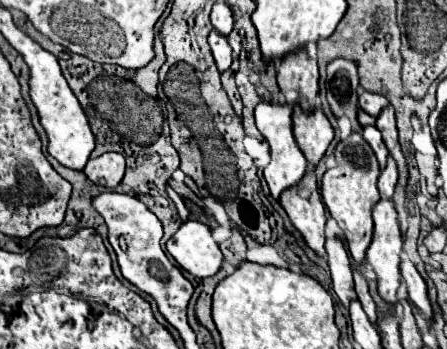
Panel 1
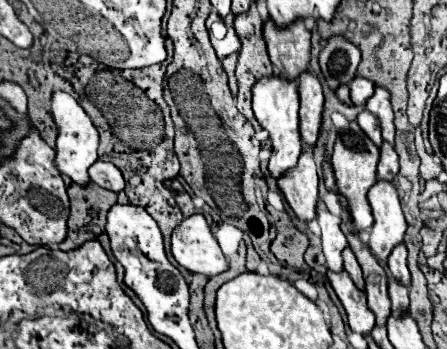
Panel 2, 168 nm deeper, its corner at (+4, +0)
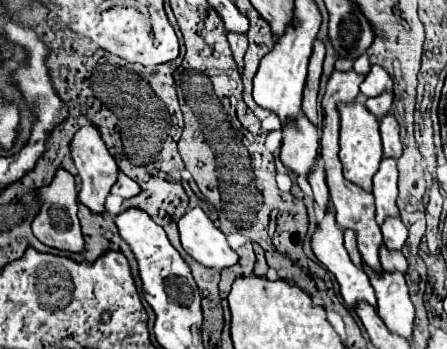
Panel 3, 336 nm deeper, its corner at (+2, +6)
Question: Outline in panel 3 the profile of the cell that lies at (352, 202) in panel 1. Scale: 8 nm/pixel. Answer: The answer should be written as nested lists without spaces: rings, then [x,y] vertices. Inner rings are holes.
[[[360,102],[342,104],[338,106],[338,110],[340,110],[340,162],[344,166],[344,176],[356,186],[362,186],[362,190],[372,192],[372,176],[376,174],[378,164],[382,160],[378,122]]]

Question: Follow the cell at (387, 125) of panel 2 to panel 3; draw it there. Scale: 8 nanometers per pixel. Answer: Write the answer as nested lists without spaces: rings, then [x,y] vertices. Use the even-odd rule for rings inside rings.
[[[372,66],[366,80],[360,86],[360,92],[370,98],[370,96],[378,96],[382,92],[388,92],[392,88],[394,88],[394,82],[392,82],[390,74],[382,66]]]

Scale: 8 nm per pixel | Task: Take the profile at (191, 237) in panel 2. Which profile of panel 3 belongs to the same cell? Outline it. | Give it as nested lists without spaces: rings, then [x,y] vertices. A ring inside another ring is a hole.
[[[202,208],[188,210],[178,220],[182,248],[202,266],[228,268],[238,262],[238,254],[228,246],[226,236],[214,226]]]

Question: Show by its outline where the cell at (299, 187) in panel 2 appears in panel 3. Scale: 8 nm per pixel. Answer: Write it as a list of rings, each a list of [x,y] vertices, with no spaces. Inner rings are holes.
[[[304,114],[298,116],[294,124],[286,124],[282,128],[282,164],[296,174],[296,178],[308,178],[310,170],[316,166],[316,156],[320,150],[320,136],[318,128],[308,122]]]

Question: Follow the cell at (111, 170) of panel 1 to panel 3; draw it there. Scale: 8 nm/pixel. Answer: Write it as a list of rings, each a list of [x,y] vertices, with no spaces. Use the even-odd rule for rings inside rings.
[[[120,170],[118,172],[118,182],[114,182],[114,186],[112,186],[112,194],[118,194],[122,198],[132,198],[138,192],[140,192],[140,186]]]

